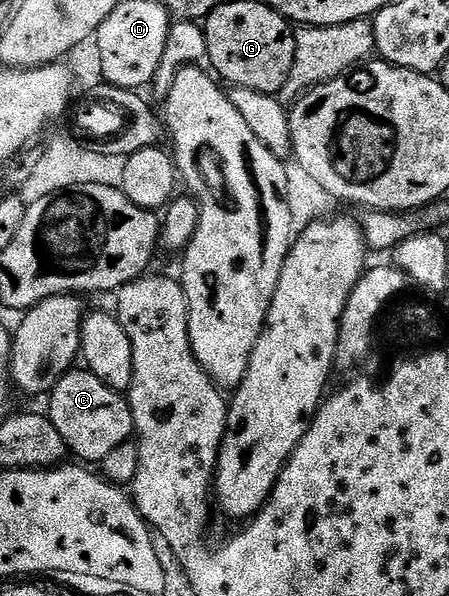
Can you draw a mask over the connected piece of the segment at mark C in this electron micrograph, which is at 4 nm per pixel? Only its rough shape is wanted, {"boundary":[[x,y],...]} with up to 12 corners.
{"boundary":[[87,368],[48,393],[66,449],[99,464],[134,435],[128,399]]}

